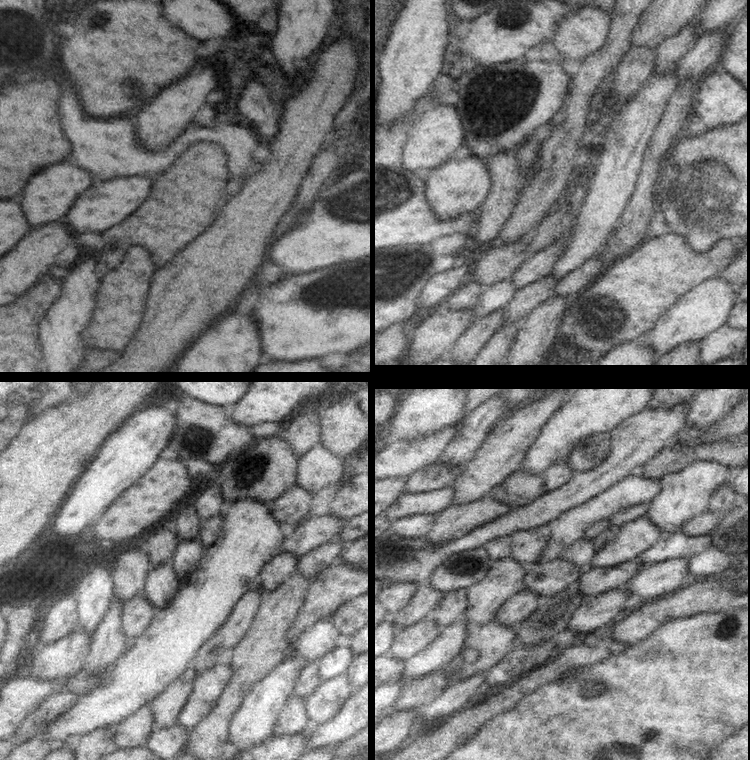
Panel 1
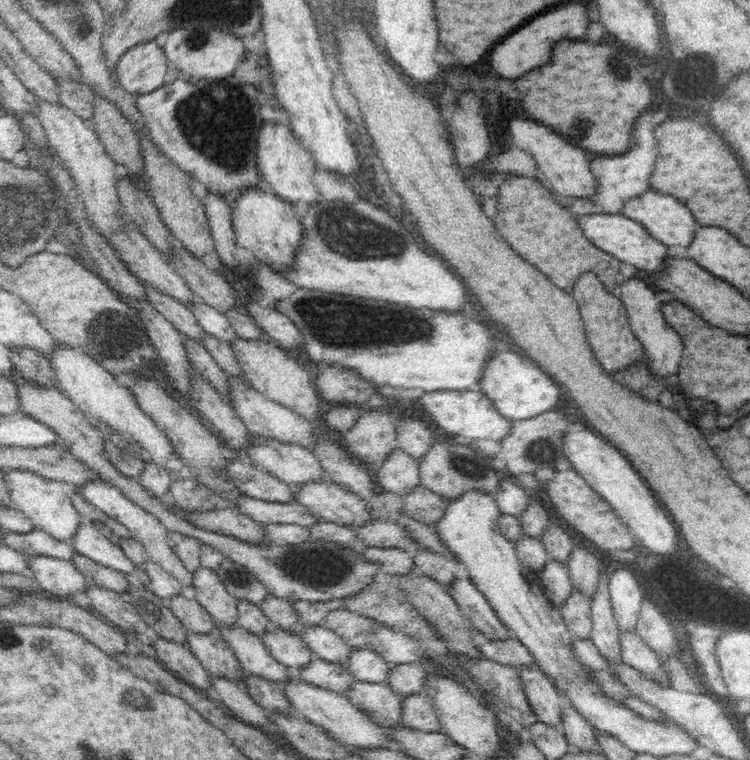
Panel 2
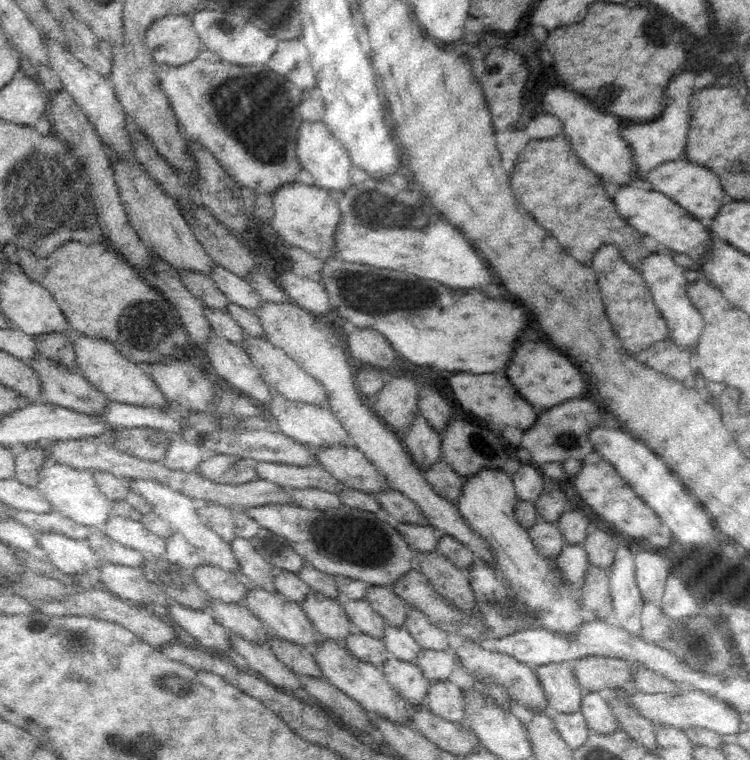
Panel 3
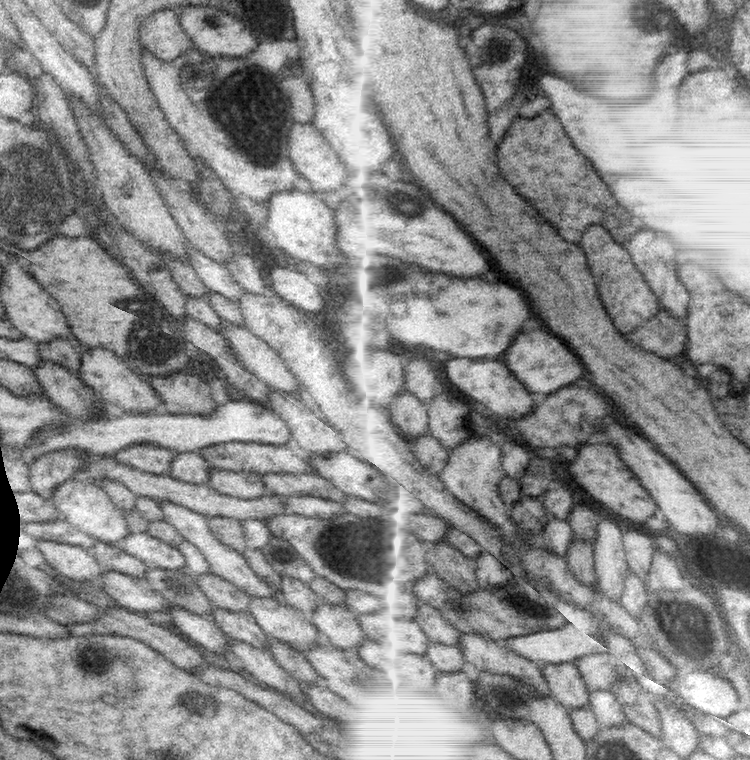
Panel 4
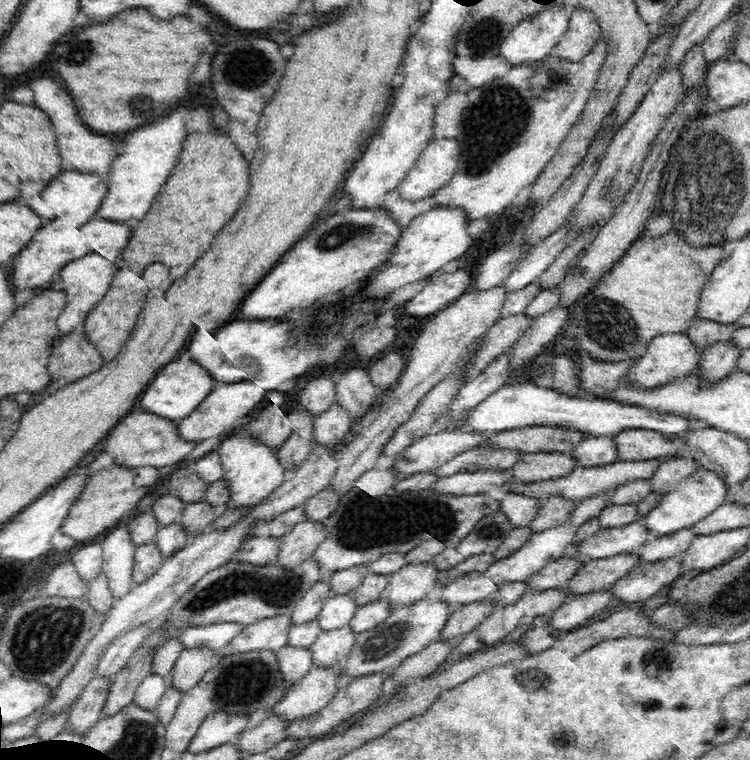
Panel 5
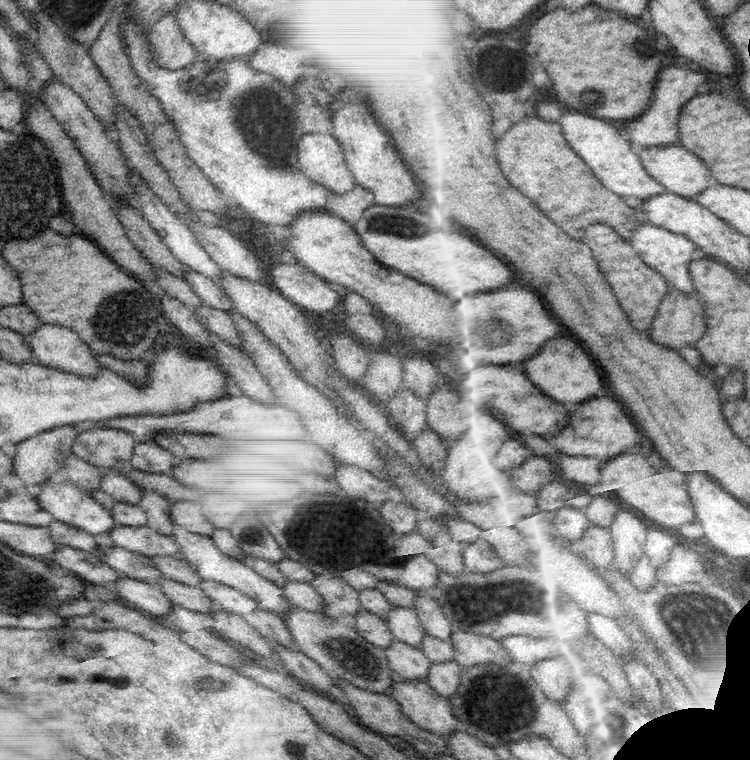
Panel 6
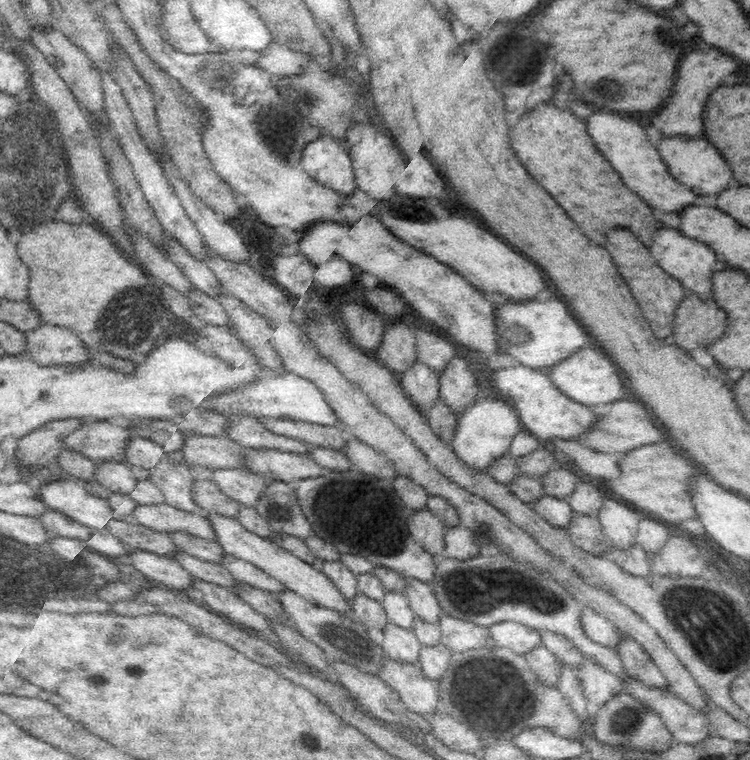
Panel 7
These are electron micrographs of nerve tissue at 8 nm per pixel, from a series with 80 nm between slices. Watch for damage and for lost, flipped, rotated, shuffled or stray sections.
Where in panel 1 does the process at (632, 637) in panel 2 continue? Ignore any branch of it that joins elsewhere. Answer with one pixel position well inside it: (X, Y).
(63, 657)

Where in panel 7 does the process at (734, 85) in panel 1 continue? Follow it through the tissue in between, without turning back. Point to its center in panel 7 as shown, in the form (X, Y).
(6, 71)

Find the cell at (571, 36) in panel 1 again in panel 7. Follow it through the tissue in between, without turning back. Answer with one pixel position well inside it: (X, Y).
(181, 31)

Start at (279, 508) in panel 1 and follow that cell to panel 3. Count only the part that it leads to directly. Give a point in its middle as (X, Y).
(447, 484)

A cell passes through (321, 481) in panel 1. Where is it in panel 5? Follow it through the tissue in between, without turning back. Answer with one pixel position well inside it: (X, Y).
(330, 427)

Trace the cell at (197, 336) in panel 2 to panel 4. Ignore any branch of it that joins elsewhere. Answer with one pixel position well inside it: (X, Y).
(191, 286)

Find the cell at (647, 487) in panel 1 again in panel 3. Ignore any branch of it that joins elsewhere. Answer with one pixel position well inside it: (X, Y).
(181, 511)

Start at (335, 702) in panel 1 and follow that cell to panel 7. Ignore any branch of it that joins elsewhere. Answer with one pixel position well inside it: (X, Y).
(403, 646)

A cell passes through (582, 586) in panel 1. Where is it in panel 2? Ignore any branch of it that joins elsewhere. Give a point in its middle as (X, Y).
(116, 581)

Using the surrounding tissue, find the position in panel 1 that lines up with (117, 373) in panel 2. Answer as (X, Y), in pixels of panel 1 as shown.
(598, 350)

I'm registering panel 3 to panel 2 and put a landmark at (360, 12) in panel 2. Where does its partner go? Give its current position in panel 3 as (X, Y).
(397, 5)

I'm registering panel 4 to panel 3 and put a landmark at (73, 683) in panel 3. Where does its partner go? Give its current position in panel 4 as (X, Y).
(85, 699)

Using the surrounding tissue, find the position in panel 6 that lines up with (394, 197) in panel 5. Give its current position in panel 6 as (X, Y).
(356, 190)

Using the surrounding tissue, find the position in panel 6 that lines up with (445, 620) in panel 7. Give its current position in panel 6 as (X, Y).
(454, 630)

